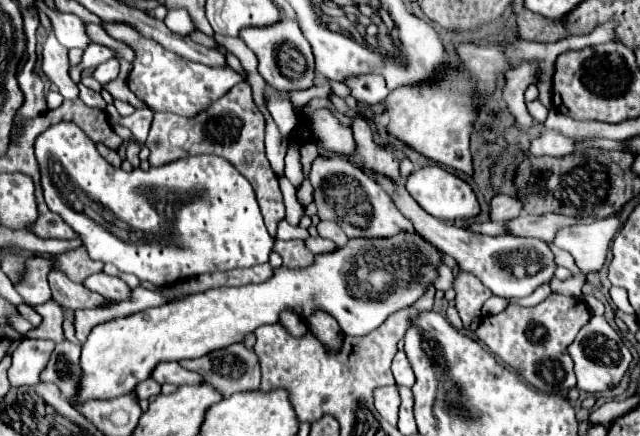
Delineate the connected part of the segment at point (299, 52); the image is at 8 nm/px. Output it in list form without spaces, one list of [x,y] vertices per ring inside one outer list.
[[[281,19],[267,27],[245,27],[239,37],[247,43],[247,47],[257,55],[259,59],[259,73],[277,91],[297,91],[297,89],[309,89],[313,85],[313,53],[311,45],[303,37],[299,25],[295,19]]]

